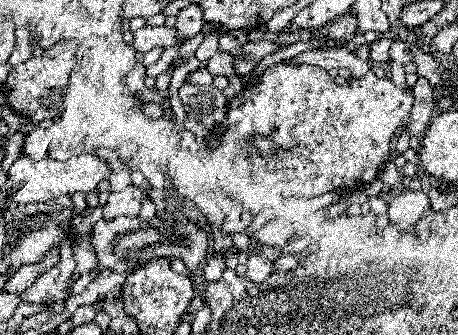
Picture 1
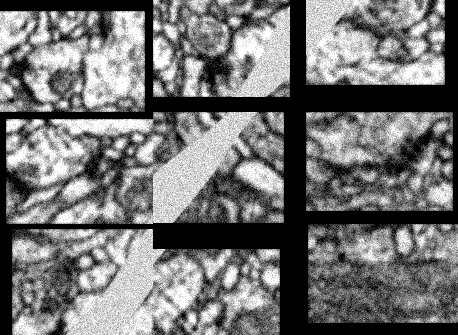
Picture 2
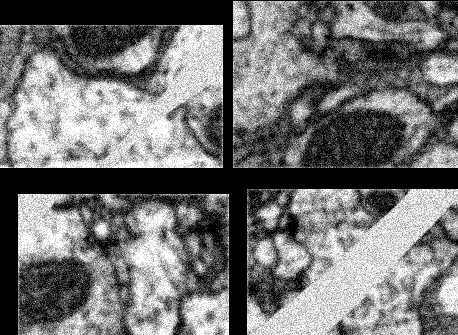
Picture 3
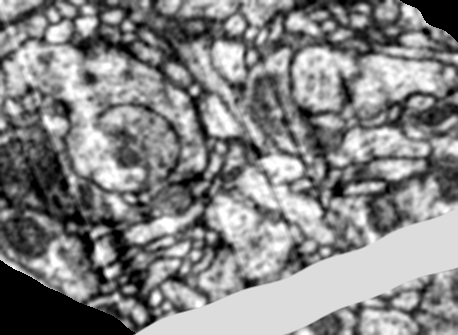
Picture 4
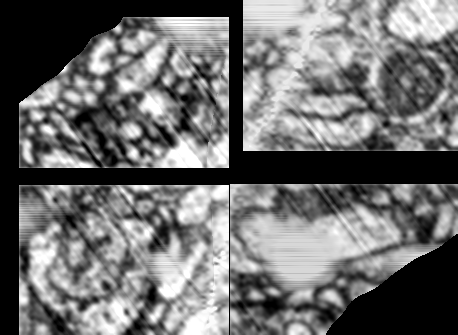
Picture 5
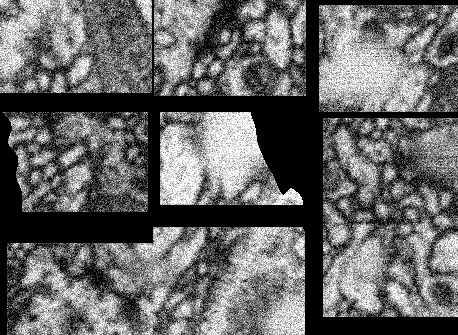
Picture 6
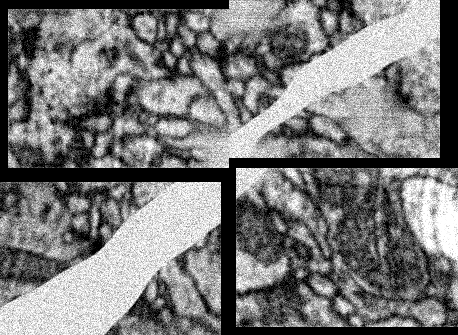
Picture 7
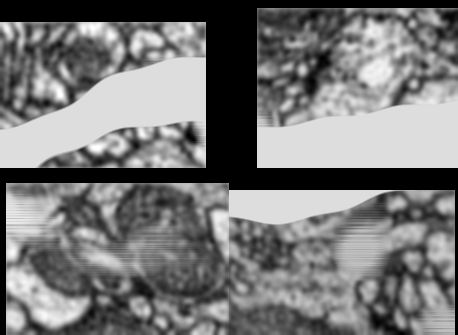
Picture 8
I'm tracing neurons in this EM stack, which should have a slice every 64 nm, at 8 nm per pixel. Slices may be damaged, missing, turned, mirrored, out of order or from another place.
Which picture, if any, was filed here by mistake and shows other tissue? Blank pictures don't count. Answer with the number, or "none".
3

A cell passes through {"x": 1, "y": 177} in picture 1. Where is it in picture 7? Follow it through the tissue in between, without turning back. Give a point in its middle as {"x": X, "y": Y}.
{"x": 324, "y": 128}

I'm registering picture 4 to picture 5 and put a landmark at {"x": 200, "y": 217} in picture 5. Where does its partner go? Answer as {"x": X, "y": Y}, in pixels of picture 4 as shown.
{"x": 250, "y": 171}

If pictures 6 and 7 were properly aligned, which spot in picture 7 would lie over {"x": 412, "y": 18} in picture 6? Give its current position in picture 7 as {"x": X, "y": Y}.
{"x": 348, "y": 240}

